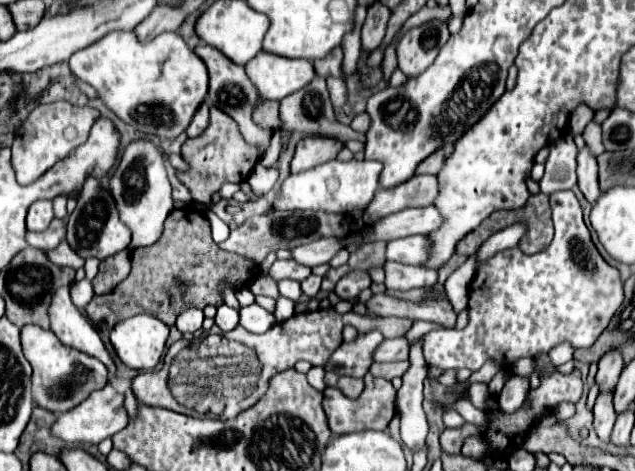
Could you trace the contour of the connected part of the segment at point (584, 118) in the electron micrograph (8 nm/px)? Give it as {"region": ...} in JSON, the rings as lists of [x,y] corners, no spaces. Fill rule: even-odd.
{"region":[[[579,105],[571,114],[568,123],[568,132],[575,137],[575,135],[581,134],[585,126],[593,119],[594,111],[592,111],[587,105]]]}

